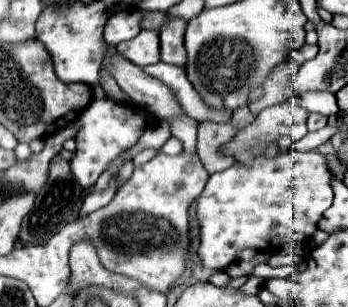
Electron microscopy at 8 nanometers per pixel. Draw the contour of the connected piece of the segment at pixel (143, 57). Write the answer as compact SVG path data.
M142 29L134 39L118 43L116 49L126 59L130 59L132 63L136 63L140 67L146 67L146 65L160 61L160 39L158 39L156 31Z

